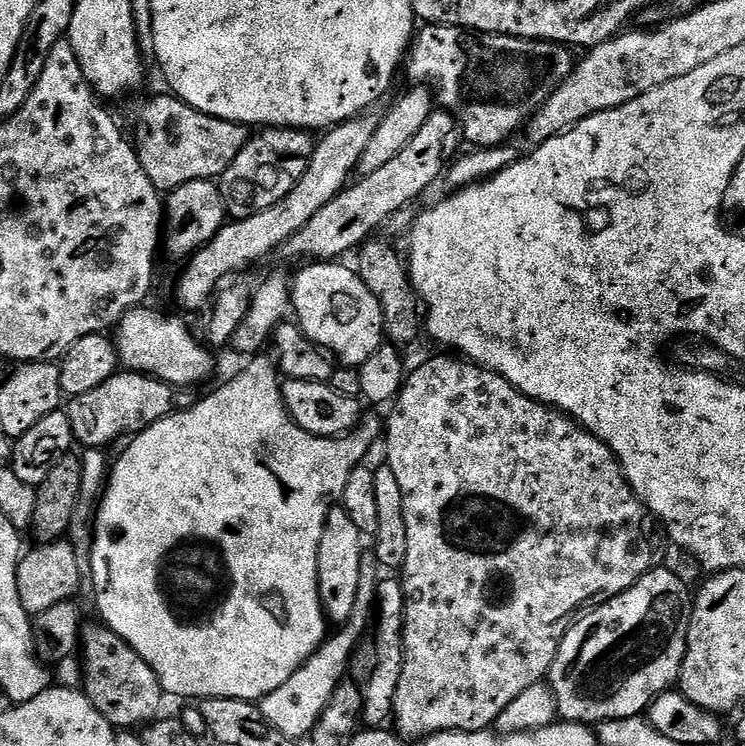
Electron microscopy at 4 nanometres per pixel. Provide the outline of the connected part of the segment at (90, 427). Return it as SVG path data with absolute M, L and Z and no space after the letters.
M117 371L102 386L96 386L87 394L73 396L67 401L66 411L72 426L72 439L85 449L107 449L119 436L144 431L164 416L171 416L173 385L143 372Z

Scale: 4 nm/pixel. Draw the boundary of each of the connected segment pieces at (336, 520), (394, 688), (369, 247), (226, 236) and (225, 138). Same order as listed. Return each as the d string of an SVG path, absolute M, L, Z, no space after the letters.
M334 506L326 518L326 526L322 530L322 542L318 542L318 594L324 607L325 617L333 625L345 624L354 610L354 602L358 598L358 582L360 581L360 563L366 554L365 537L361 536L358 526L350 522L350 514L342 506Z
M381 579L376 585L376 602L374 605L374 631L371 633L372 666L363 681L364 711L362 720L368 728L379 728L393 719L394 694L398 694L398 678L402 678L402 662L404 661L404 611L406 610L406 594L403 583L399 579Z
M369 238L360 245L354 267L359 272L362 282L366 282L366 290L378 298L378 306L382 306L384 334L391 343L397 346L412 344L422 336L422 304L412 287L408 276L405 257L388 240Z
M361 114L327 129L321 135L324 137L319 137L316 143L306 174L302 174L294 190L290 190L282 202L274 202L274 206L262 210L262 214L250 214L250 218L225 223L212 241L192 253L176 284L176 300L186 311L203 313L213 303L221 285L232 278L227 276L244 272L259 260L266 259L271 252L275 253L291 236L298 234L298 230L302 230L302 226L306 226L306 222L310 222L326 202L348 187L360 167L362 154L366 154L366 145L370 138L374 138L374 130L378 130L380 125L380 116L372 115Z
M152 96L136 108L136 155L146 170L146 178L154 182L161 194L173 192L178 186L195 180L216 180L242 154L250 139L249 125L214 118L194 110L177 96Z

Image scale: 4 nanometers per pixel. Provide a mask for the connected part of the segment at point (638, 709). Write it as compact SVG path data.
M657 566L622 594L610 598L586 614L562 638L546 680L556 700L559 719L574 724L595 726L603 720L630 718L647 713L648 707L669 691L680 679L680 667L688 645L688 627L692 621L693 593L663 566Z

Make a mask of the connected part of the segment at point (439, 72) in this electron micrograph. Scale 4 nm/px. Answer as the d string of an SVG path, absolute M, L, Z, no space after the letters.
M448 24L421 27L406 53L406 72L420 86L434 86L441 109L454 117L463 139L478 148L509 143L512 132L525 127L550 94L572 73L573 49L550 40L527 40L489 32L470 32Z

